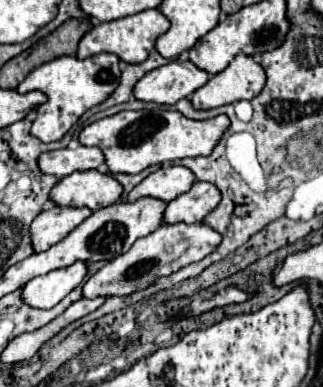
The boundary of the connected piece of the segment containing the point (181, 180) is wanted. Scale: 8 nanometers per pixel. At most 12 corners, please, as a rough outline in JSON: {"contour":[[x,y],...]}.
{"contour":[[161,166],[137,184],[127,202],[151,196],[163,202],[195,182],[183,166]]}

